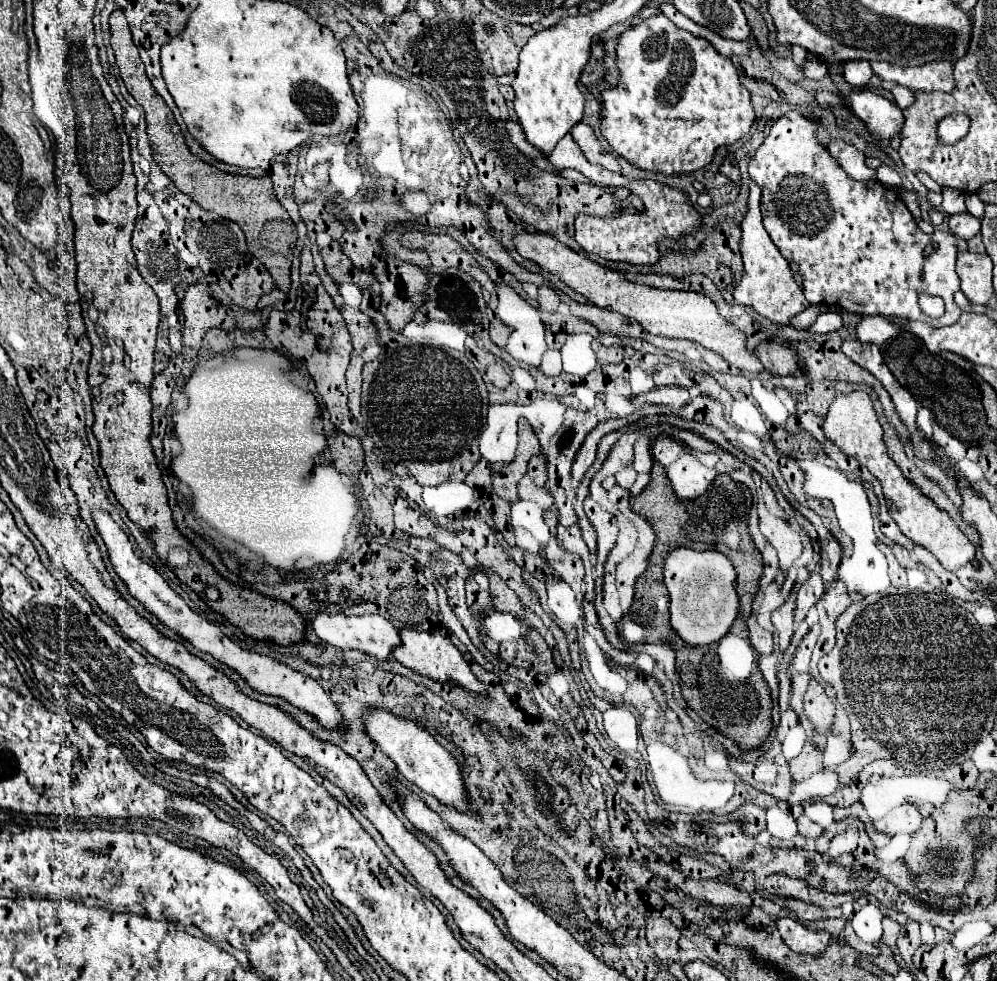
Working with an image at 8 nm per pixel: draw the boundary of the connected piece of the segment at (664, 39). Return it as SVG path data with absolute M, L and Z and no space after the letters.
M664 14L650 16L618 36L616 68L620 72L620 82L612 90L602 92L600 132L612 150L636 168L668 176L702 170L712 164L720 146L746 138L756 120L750 92L740 84L732 60L718 54L708 40L678 28Z

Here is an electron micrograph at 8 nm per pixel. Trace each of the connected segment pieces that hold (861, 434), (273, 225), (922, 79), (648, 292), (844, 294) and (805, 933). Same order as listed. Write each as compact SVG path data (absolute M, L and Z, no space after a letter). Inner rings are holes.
M856 390L832 402L828 416L824 418L824 436L828 436L832 444L836 444L844 454L856 458L862 466L866 466L878 478L878 482L882 484L884 498L886 498L888 514L894 518L894 522L898 524L900 532L906 538L910 538L914 544L932 552L936 560L950 572L958 570L960 566L964 566L966 562L974 558L974 544L970 544L970 540L958 530L958 526L948 518L948 514L936 508L936 504L930 504L926 496L920 496L920 492L916 492L916 488L912 488L912 484L904 480L896 464L892 464L892 458L888 456L884 448L882 426L878 424L876 412L866 392Z
M116 10L110 16L110 30L112 30L112 48L116 56L116 64L120 68L120 76L124 78L124 84L130 92L130 96L144 108L146 112L146 122L148 122L148 138L150 138L150 148L154 162L160 166L160 170L176 184L180 192L190 196L200 208L208 212L216 212L222 218L228 218L236 222L246 236L246 246L252 256L256 256L270 272L270 276L276 282L276 288L282 292L290 290L290 262L292 262L292 250L296 242L296 226L290 220L288 212L282 208L282 204L276 200L272 180L268 176L262 178L250 178L250 176L240 176L240 174L226 174L220 172L218 168L208 166L200 158L196 158L180 132L180 126L174 120L172 110L166 106L166 102L158 96L154 86L150 84L144 64L136 52L136 46L132 44L130 28L126 22L124 12Z
M870 60L874 76L882 80L896 82L900 86L906 86L910 90L922 90L922 92L950 92L954 88L954 66L952 62L928 62L922 66L896 66L890 62L876 62Z
M532 230L518 232L514 236L514 248L524 260L530 260L530 262L538 264L542 270L556 274L568 288L586 296L590 304L614 310L622 316L636 320L650 334L698 342L704 348L718 352L726 362L730 362L732 366L736 366L740 370L762 372L762 364L760 364L760 360L756 360L756 354L746 350L744 332L734 328L730 322L726 322L718 314L718 308L712 302L712 298L700 296L698 292L658 290L658 288L628 282L628 280L624 280L622 274L588 260L584 254L570 250L566 244L562 244L560 240L556 240L554 236L544 234L544 232L532 232Z
M790 110L778 118L764 144L750 160L748 172L762 188L760 210L764 228L782 256L788 262L800 264L804 296L812 304L838 306L862 316L908 316L936 328L950 326L960 318L962 310L954 302L954 292L960 290L956 274L956 238L950 232L940 230L924 234L894 188L888 188L878 180L852 180L828 148L818 142L818 124L812 118L806 118L798 110ZM920 292L936 294L944 300L946 310L940 318L930 318L920 310Z
M780 918L776 922L776 928L778 928L784 944L796 954L820 956L830 942L828 932L810 932L792 918Z

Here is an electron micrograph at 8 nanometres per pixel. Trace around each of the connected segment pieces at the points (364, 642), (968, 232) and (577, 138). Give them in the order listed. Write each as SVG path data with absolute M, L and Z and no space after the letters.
M314 612L314 614L306 614L306 622L316 630L316 634L336 646L336 648L342 648L342 650L360 650L360 652L366 652L374 658L378 658L380 662L386 662L394 648L398 644L402 644L396 628L382 616L376 616L376 614L366 614L366 616L344 616L344 614L324 614L324 612Z
M962 212L962 214L952 214L948 218L948 226L950 226L950 232L958 238L964 238L964 240L970 240L972 236L976 236L980 232L980 220L970 216L968 212Z
M584 122L576 124L570 130L570 134L572 134L574 142L580 146L580 150L584 152L588 162L601 165L609 171L621 173L621 167L616 158L610 153L606 153L606 150L600 146L598 138L594 136L594 132L592 132L592 128L588 124L584 124Z

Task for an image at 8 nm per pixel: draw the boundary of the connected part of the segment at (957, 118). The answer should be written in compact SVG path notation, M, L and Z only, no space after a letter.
M952 114L952 116L946 116L940 124L938 124L938 132L940 132L940 138L944 142L958 142L962 140L962 136L968 132L970 128L970 118L966 114Z

